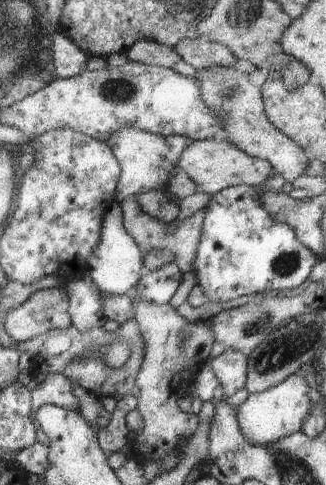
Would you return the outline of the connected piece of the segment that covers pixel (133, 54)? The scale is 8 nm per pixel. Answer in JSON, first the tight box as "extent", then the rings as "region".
{"extent":[125,40,182,68],"region":[[[151,40],[136,41],[125,54],[129,62],[164,68],[171,68],[182,59],[173,47]]]}

